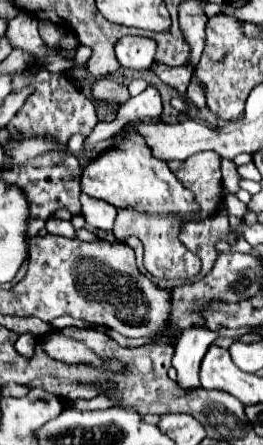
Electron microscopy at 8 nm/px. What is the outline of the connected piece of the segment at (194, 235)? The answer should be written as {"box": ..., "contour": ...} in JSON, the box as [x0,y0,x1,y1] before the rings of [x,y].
{"box":[180,215,230,277],"contour":[[[220,215],[204,219],[202,223],[184,223],[182,225],[180,241],[202,261],[202,271],[198,277],[204,277],[210,271],[210,267],[214,265],[214,261],[218,257],[218,251],[214,249],[214,245],[230,233],[228,227],[230,227],[228,219],[220,217]]]}

